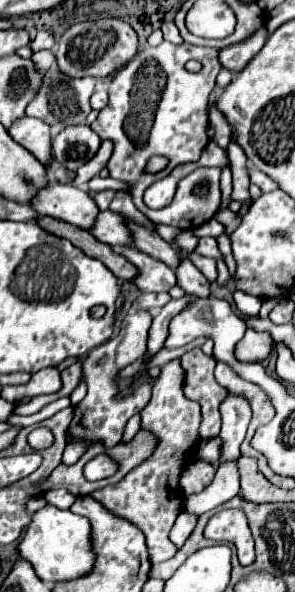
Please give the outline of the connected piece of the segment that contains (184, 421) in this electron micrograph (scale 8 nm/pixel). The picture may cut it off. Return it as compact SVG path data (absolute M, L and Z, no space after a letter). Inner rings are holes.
M172 360L164 364L160 378L154 382L152 400L140 412L140 428L152 432L158 438L152 456L146 458L136 468L132 468L118 484L110 484L92 492L92 496L98 502L102 502L106 508L112 508L118 516L130 520L144 532L148 554L154 564L172 558L178 550L170 542L168 534L184 506L184 496L176 496L176 494L180 494L180 478L182 472L186 470L188 458L192 456L192 452L200 442L200 434L198 434L200 420L202 420L200 406L184 398L182 392L180 360Z

